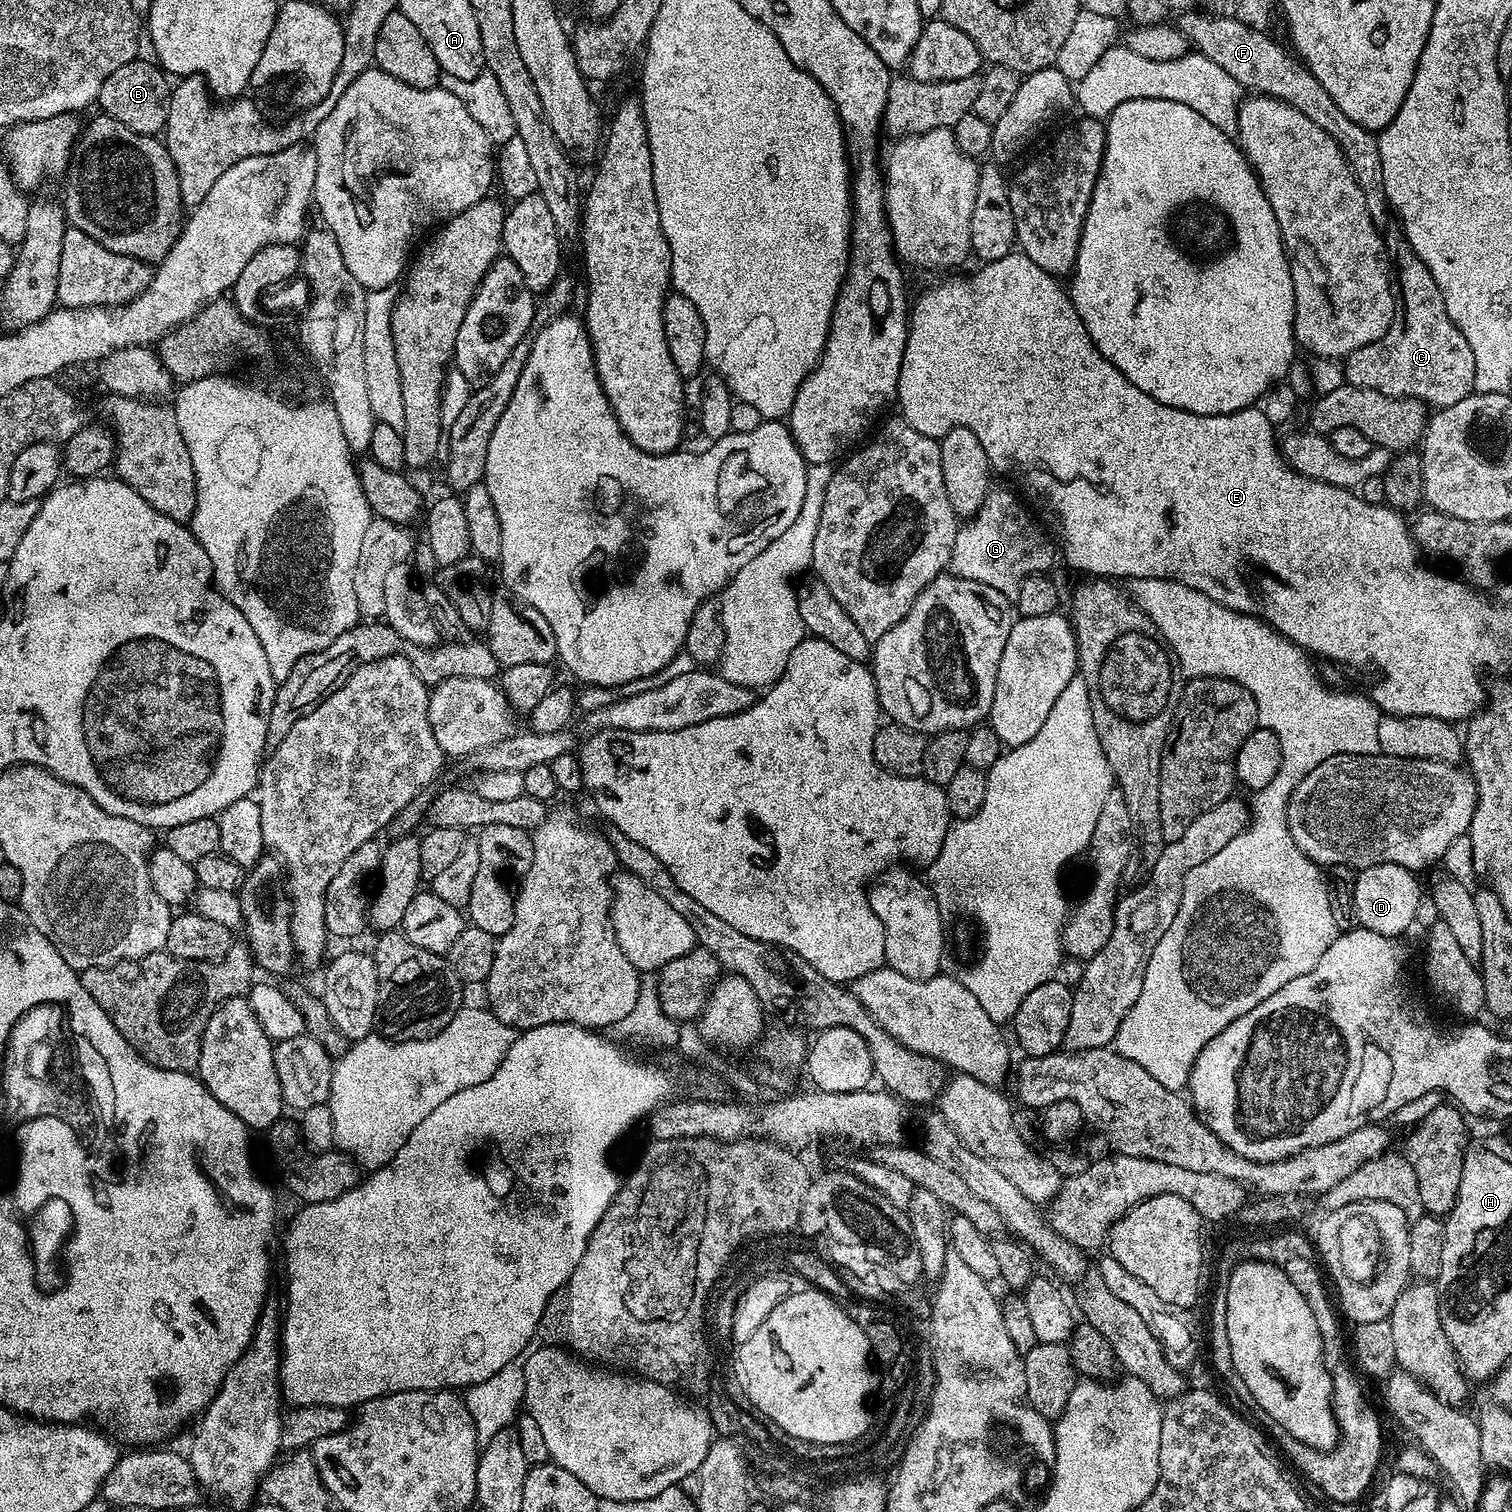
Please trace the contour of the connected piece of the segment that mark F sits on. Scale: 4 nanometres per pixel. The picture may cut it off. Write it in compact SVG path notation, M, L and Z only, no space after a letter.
M1189 10L1179 20L1179 30L1188 39L1189 45L1210 58L1210 62L1222 66L1230 78L1239 82L1241 89L1283 100L1285 104L1291 104L1306 114L1314 126L1322 126L1322 130L1326 130L1326 134L1338 142L1358 186L1362 186L1362 198L1366 198L1366 210L1370 210L1372 221L1377 226L1389 223L1390 209L1382 182L1382 154L1378 154L1377 133L1367 132L1358 126L1358 122L1346 118L1346 114L1338 110L1334 98L1322 90L1322 82L1318 82L1312 71L1304 67L1291 51L1286 52L1276 41L1271 40L1267 31L1259 32L1242 22L1234 22L1234 18L1214 16L1204 10Z

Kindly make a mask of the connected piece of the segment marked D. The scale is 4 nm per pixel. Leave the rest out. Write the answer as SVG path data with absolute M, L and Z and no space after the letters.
M1379 864L1359 869L1354 882L1354 910L1357 925L1383 936L1400 938L1400 935L1415 922L1416 911L1420 908L1420 884L1416 881L1416 876L1417 873L1413 869L1397 864Z

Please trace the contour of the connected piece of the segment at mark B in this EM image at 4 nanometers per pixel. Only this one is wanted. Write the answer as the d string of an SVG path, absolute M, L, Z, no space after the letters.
M137 58L126 62L126 66L118 66L118 70L114 70L114 74L110 74L106 82L102 82L98 108L103 115L122 122L122 126L138 134L156 136L163 133L166 126L173 85L163 68L157 66L151 59L150 61L144 59Z

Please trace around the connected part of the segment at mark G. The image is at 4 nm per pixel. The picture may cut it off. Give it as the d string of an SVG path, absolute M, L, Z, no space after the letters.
M993 487L986 494L982 506L975 516L965 519L957 527L954 538L954 550L952 551L951 571L962 578L970 578L974 582L982 582L986 586L994 586L1004 596L1015 597L1020 589L1020 584L1028 576L1044 574L1049 571L1048 567L1058 560L1058 548L1044 537L1044 532L1028 517L1026 509L1020 505L1020 500L1012 492L1004 488Z

